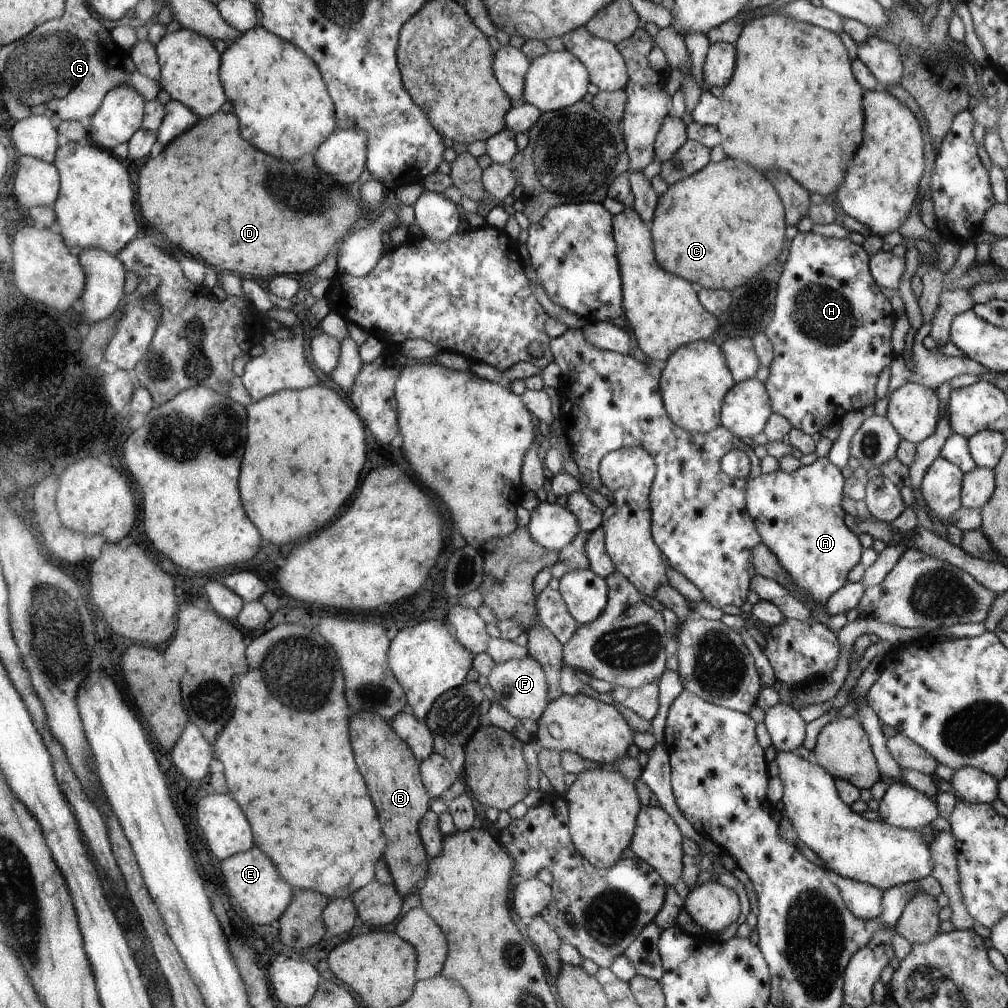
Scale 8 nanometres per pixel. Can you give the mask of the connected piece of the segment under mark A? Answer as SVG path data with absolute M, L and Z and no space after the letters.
M827 457L794 472L778 469L750 480L748 512L755 520L764 544L811 599L826 604L844 586L846 574L860 562L862 545L858 535L846 527L843 494L847 473Z

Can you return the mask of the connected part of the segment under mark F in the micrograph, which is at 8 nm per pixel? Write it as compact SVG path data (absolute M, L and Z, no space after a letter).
M534 657L522 659L510 659L509 661L497 664L494 670L487 676L490 688L494 690L494 700L504 707L508 714L517 719L538 720L548 706L548 676L543 665Z

